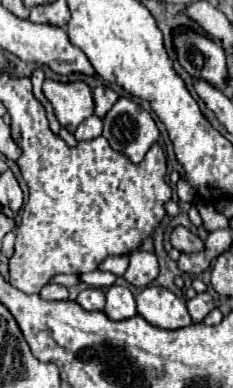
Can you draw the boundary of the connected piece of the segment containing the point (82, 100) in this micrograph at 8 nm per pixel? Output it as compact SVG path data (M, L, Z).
M47 79L43 83L43 93L51 101L55 115L59 123L67 131L75 131L79 123L93 115L93 93L85 81L73 81L73 83L61 83Z

